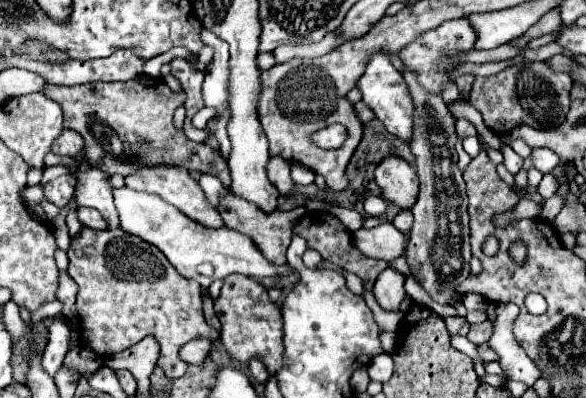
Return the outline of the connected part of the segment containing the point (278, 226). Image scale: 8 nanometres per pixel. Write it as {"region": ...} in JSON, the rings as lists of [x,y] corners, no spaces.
{"region":[[[227,195],[227,199],[223,199],[223,207],[219,207],[219,215],[225,221],[225,227],[239,231],[243,235],[251,235],[255,247],[263,253],[263,257],[273,263],[273,265],[285,265],[285,251],[291,243],[291,233],[295,223],[307,213],[305,207],[297,207],[293,211],[273,211],[271,215],[265,215],[263,211],[259,211],[253,203],[247,203],[243,199],[235,199],[235,195]]]}

